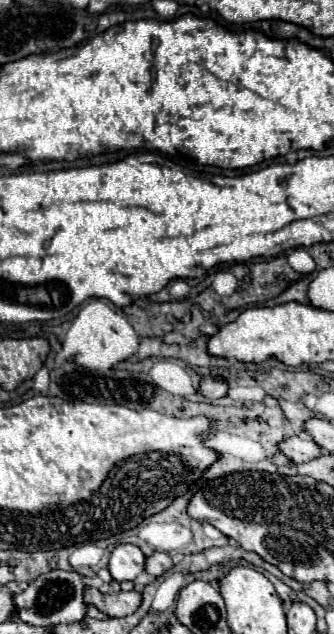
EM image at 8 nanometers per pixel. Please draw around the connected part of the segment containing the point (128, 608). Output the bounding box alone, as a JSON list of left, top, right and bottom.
[86,587,142,617]

